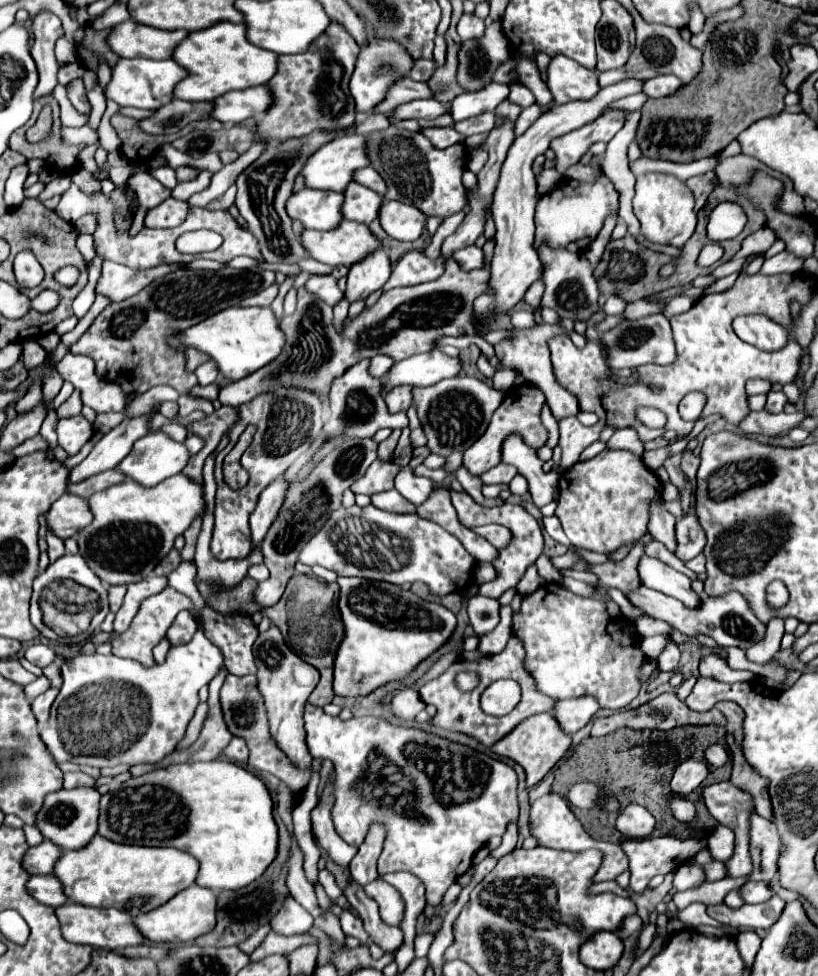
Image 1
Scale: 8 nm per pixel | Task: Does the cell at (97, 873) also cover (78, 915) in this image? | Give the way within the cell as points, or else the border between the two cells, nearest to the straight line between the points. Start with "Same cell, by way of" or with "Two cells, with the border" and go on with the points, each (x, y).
Two cells, with the border (69, 901), (78, 904), (83, 904), (84, 906), (91, 906), (96, 908), (113, 908), (116, 910), (127, 912), (128, 914), (131, 914), (133, 917)

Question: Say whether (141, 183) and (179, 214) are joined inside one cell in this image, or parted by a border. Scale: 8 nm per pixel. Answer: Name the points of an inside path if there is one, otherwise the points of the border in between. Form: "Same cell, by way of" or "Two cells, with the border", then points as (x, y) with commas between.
Two cells, with the border (145, 225), (144, 220), (146, 217), (146, 212), (162, 204), (164, 200), (167, 200), (168, 198), (174, 196)

